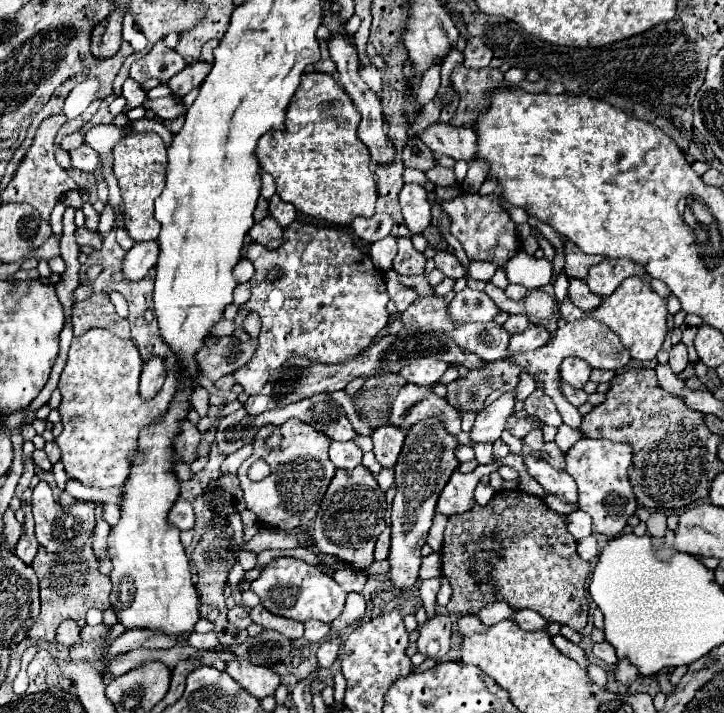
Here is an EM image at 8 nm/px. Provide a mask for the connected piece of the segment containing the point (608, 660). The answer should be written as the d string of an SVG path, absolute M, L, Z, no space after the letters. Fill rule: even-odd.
M601 642L601 644L595 644L593 646L593 654L603 660L605 664L615 664L617 662L617 656L615 656L615 648L607 642Z

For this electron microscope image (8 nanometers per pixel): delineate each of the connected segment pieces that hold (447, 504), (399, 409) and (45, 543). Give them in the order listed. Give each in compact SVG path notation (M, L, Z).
M495 460L495 464L477 466L477 470L471 474L461 474L459 470L455 470L439 496L437 512L445 514L445 516L453 516L453 514L463 514L463 512L471 510L475 504L473 490L479 484L481 476L489 474L489 472L497 472L497 466L501 466L501 464L503 464L501 460Z
M403 384L399 394L393 400L391 408L391 422L405 430L427 416L437 418L441 424L445 424L447 431L452 434L462 445L473 446L469 438L469 432L463 433L461 428L461 414L451 408L447 398L439 398L433 388L423 388L415 384Z
M39 482L33 490L33 516L35 516L35 536L47 552L67 550L59 538L55 538L55 518L59 518L59 504L47 482Z

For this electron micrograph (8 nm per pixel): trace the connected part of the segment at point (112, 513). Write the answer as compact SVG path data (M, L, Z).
M103 504L103 512L101 518L109 524L115 524L119 520L119 506L117 504Z

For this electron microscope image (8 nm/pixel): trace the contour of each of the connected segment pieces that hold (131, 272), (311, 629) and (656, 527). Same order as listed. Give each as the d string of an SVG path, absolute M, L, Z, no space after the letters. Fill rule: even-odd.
M139 242L135 244L125 260L123 260L123 276L129 282L139 282L143 280L149 270L157 264L157 256L159 256L159 244L157 242Z
M307 620L305 622L305 640L309 642L321 642L323 638L327 638L329 634L329 626L319 622L319 620Z
M653 512L645 524L647 532L655 538L663 538L667 534L667 516L663 512Z

